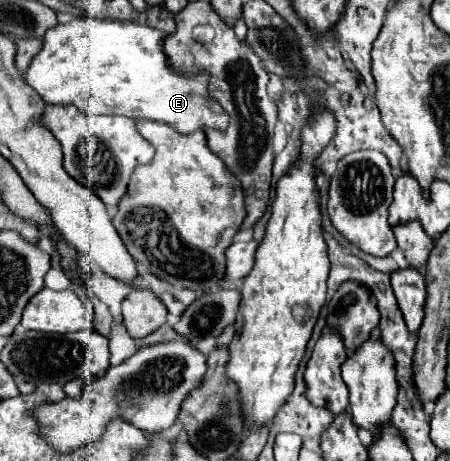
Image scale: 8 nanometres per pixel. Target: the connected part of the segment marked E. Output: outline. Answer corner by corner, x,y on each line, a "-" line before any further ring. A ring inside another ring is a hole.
74,18
66,24
58,24
42,38
42,50
30,62
24,72
24,80
42,96
50,106
76,106
80,112
92,114
122,114
128,118
148,118
166,122
180,134
190,134
194,130
228,126
228,116
224,110
208,98
208,74
200,72
194,78
178,76
166,62
162,52
162,32
136,22
108,22
98,18

